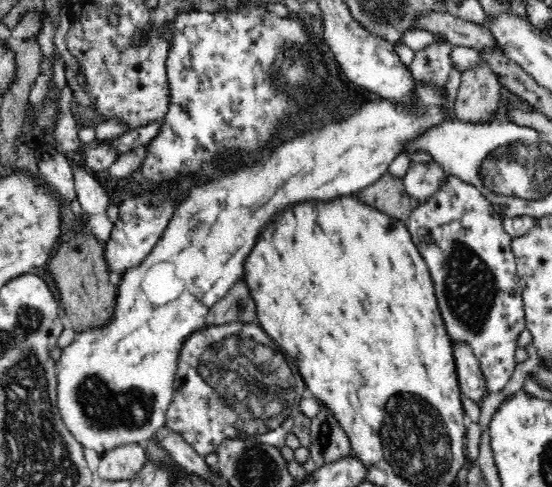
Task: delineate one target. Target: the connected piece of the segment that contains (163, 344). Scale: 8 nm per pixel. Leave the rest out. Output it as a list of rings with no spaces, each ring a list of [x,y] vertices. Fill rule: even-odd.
[[[414,80],[414,86],[410,90],[410,96],[404,100],[398,100],[394,102],[392,98],[376,98],[374,102],[362,102],[356,110],[352,110],[346,118],[342,118],[340,122],[326,122],[322,126],[316,126],[312,128],[312,132],[308,134],[300,134],[300,136],[292,136],[288,142],[284,142],[282,146],[278,146],[278,150],[274,150],[274,154],[270,154],[270,158],[266,158],[264,162],[260,164],[254,164],[252,168],[246,168],[246,170],[238,170],[236,174],[230,174],[230,178],[220,178],[216,182],[210,182],[206,186],[200,186],[200,188],[194,188],[190,190],[190,196],[180,202],[168,222],[168,228],[164,230],[162,238],[156,242],[156,246],[152,248],[150,256],[146,256],[146,260],[134,268],[134,270],[128,270],[120,284],[116,286],[116,298],[114,298],[114,306],[112,306],[112,316],[98,328],[88,328],[84,332],[78,332],[76,334],[76,340],[66,346],[62,350],[62,358],[56,366],[58,370],[58,408],[60,408],[60,414],[64,418],[64,424],[68,426],[68,430],[74,434],[74,438],[84,446],[84,448],[90,448],[90,450],[96,450],[98,454],[106,454],[110,452],[112,448],[116,446],[124,446],[124,444],[148,444],[148,440],[152,440],[154,432],[166,424],[166,412],[170,408],[170,404],[174,402],[174,392],[176,392],[176,378],[178,378],[178,366],[180,366],[180,356],[182,356],[182,350],[186,346],[186,342],[190,342],[190,336],[192,334],[198,334],[198,330],[204,330],[206,328],[206,318],[210,314],[210,310],[214,308],[216,302],[220,302],[236,282],[242,280],[244,276],[244,262],[248,258],[248,254],[252,252],[250,248],[254,246],[254,242],[258,240],[260,232],[268,226],[268,220],[276,214],[276,212],[282,212],[282,208],[286,204],[298,204],[298,200],[306,198],[306,200],[318,200],[318,202],[326,202],[326,200],[336,200],[338,196],[352,196],[352,194],[358,194],[360,190],[366,190],[368,186],[372,186],[374,182],[382,180],[388,172],[390,172],[390,164],[394,162],[394,158],[398,158],[402,152],[406,152],[414,142],[418,142],[422,136],[426,136],[430,130],[450,122],[448,118],[448,112],[444,108],[446,104],[446,86],[438,86],[436,82],[430,82],[430,80]]]

